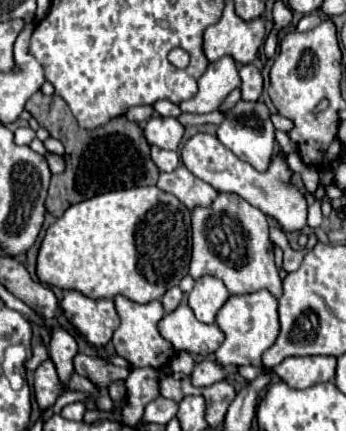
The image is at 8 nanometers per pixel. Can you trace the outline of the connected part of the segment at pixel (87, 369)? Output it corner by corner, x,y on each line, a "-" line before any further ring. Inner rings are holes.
77,354
73,360
73,366
79,376
89,378
97,388
109,388
113,382
125,380
129,376
127,368
113,366
103,358
95,358
87,354

